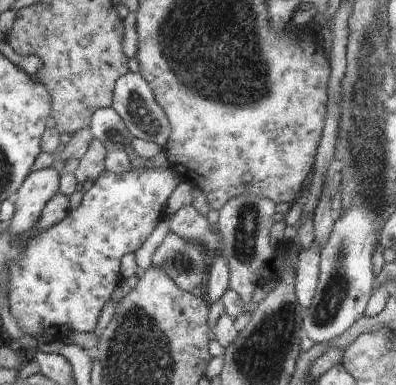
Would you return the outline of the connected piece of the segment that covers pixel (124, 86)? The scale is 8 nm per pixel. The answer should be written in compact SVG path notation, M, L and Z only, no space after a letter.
M128 71L117 79L112 95L112 108L121 116L131 138L156 143L161 149L165 147L171 133L171 126L163 108L156 102L149 84L139 72Z

